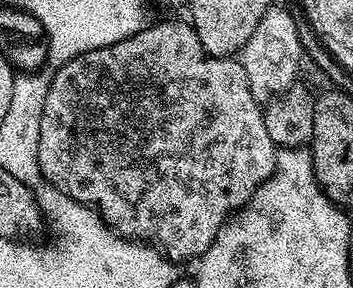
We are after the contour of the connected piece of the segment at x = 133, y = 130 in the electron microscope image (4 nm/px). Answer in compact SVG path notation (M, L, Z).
M167 19L164 23L155 23L142 27L133 37L125 37L121 41L117 41L113 45L105 45L101 49L93 49L89 53L81 53L75 59L69 60L63 67L54 68L51 84L49 85L49 93L45 93L45 105L41 109L41 137L37 145L37 157L39 158L39 172L43 174L44 179L53 186L60 188L69 198L75 199L78 203L84 203L86 207L94 207L98 210L99 216L105 220L111 230L122 235L124 239L135 241L146 241L159 248L166 258L172 261L178 259L198 260L199 256L205 253L205 249L209 249L209 245L213 245L213 237L217 237L217 233L223 228L224 223L239 210L245 206L250 199L252 193L267 180L275 171L275 152L277 148L273 137L269 137L269 133L265 130L265 121L263 120L263 107L253 97L253 93L249 89L249 81L245 77L245 69L242 62L235 57L224 57L221 55L210 55L208 51L201 45L201 41L195 35L195 29L190 22L179 19Z

